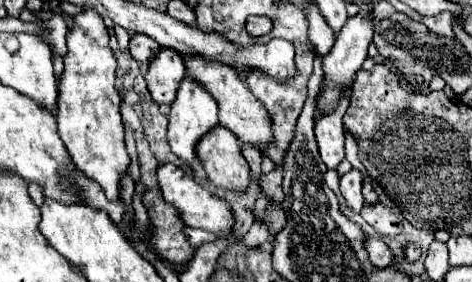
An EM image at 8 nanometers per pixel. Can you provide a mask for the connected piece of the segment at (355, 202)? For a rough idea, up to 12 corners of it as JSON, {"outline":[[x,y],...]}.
{"outline":[[351,169],[341,177],[341,195],[359,213],[365,205],[363,173]]}

